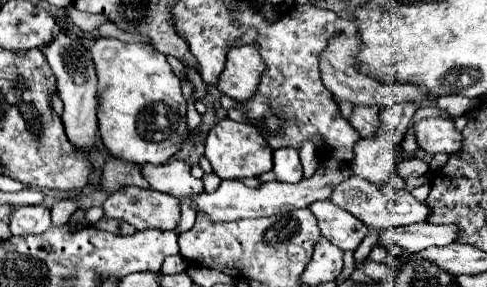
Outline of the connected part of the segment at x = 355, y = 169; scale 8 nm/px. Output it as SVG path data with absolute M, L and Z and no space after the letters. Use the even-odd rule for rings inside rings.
M403 103L397 107L391 107L389 111L381 111L383 117L383 127L381 127L381 135L377 135L377 139L359 139L355 151L355 159L351 161L351 173L357 177L363 177L365 181L373 183L373 185L387 185L395 173L395 163L399 159L399 151L401 151L401 141L407 133L409 121L413 117L413 113L417 111L417 107L413 107L413 103Z

